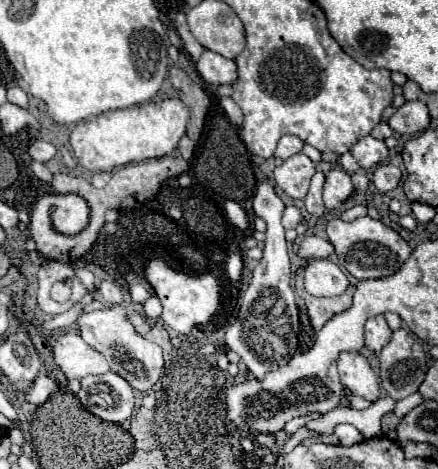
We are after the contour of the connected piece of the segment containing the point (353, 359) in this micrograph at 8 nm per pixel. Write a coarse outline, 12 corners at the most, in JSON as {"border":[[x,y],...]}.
{"border":[[342,353],[340,381],[352,395],[380,399],[378,377],[360,353]]}

